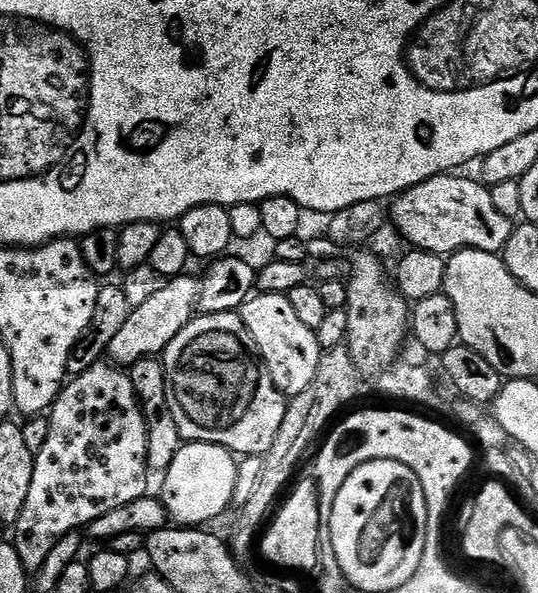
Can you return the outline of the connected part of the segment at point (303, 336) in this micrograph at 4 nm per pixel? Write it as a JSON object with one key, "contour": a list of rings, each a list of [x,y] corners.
{"contour":[[[259,291],[244,301],[237,314],[245,321],[245,329],[253,333],[253,341],[257,341],[257,349],[269,369],[269,377],[273,377],[273,385],[277,385],[279,392],[288,397],[305,393],[313,377],[317,377],[317,365],[323,351],[315,331],[300,321],[287,296]]]}

